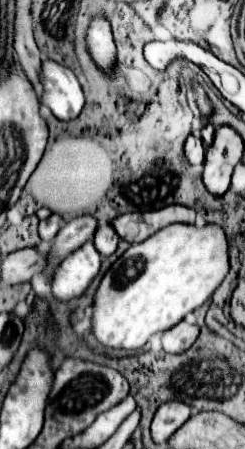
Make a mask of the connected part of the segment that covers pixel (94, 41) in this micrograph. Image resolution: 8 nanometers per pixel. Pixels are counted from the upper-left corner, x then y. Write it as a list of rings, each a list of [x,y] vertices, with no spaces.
[[[95,17],[89,25],[87,31],[87,49],[97,63],[97,67],[103,73],[109,73],[113,69],[113,59],[115,59],[115,43],[111,37],[111,27],[109,21],[103,17]]]

